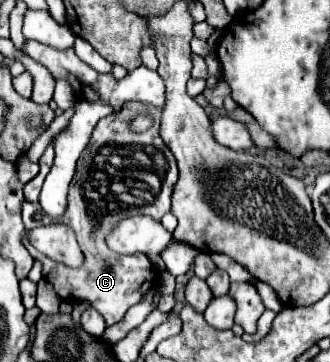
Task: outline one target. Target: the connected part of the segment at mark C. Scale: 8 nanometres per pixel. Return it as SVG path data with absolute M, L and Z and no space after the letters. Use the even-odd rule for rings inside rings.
M128 103L122 111L100 119L94 127L90 143L82 151L76 165L76 175L68 191L68 207L60 217L62 223L76 231L78 243L86 257L82 267L70 269L62 263L56 263L48 257L42 257L42 253L26 243L30 255L42 263L44 279L52 283L58 297L90 301L90 305L106 319L106 325L122 321L126 311L160 281L158 269L148 261L146 255L120 255L110 251L104 241L110 225L118 223L120 217L164 217L170 211L170 195L178 181L178 167L172 151L158 135L160 113L160 109L146 107L144 103ZM140 113L152 117L152 127L144 133L134 133L130 131L128 123ZM58 285L62 285L62 289L58 289Z

